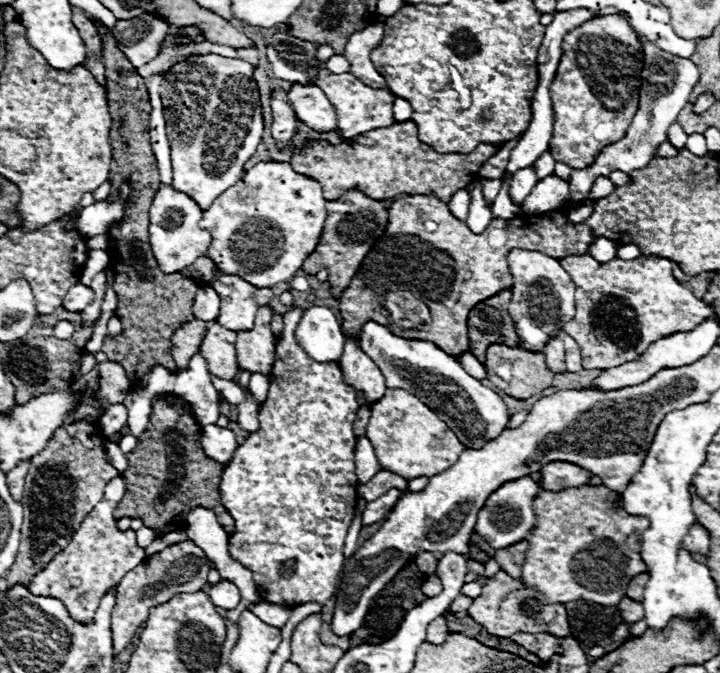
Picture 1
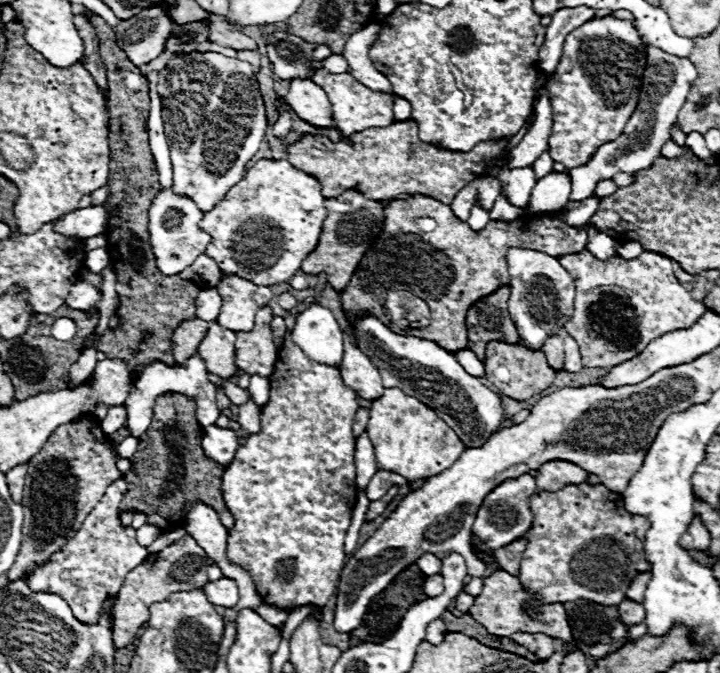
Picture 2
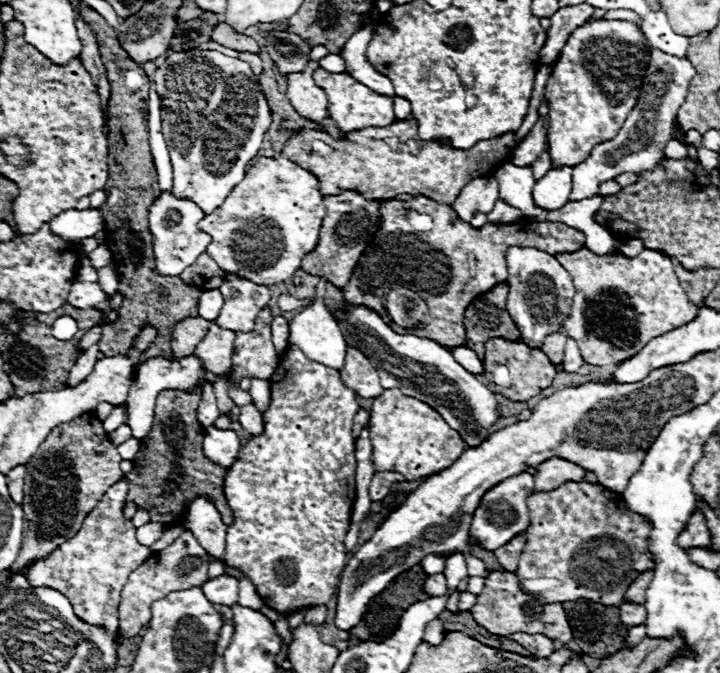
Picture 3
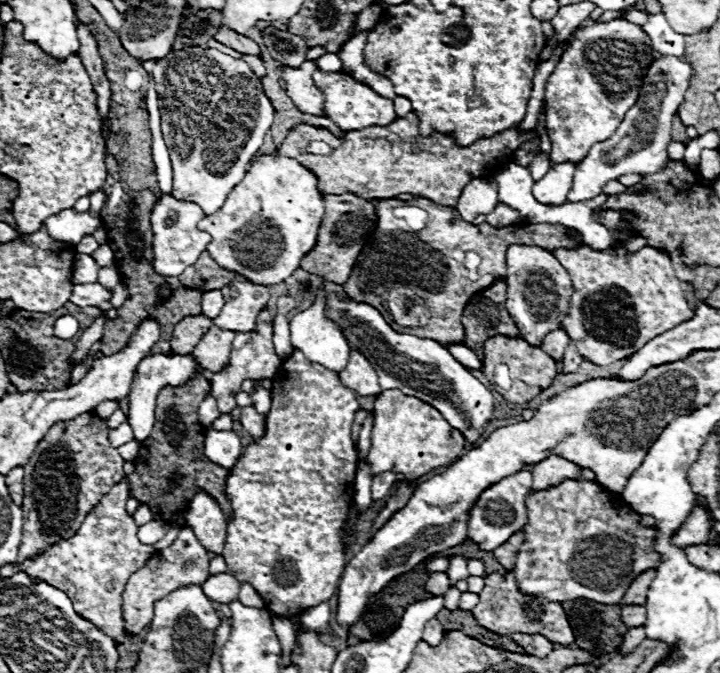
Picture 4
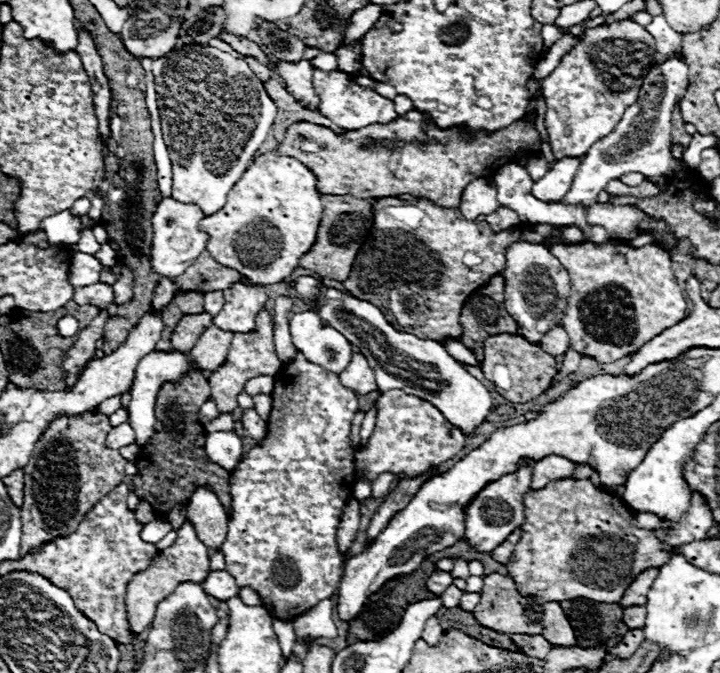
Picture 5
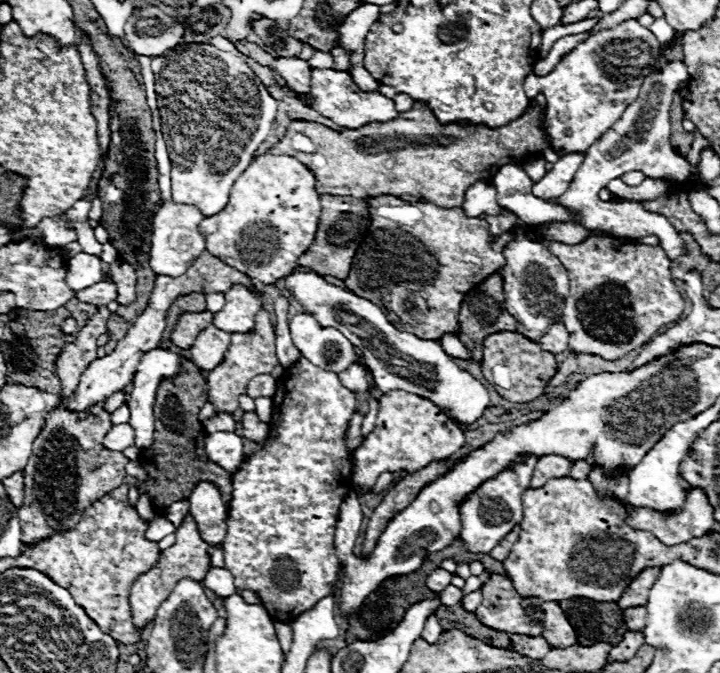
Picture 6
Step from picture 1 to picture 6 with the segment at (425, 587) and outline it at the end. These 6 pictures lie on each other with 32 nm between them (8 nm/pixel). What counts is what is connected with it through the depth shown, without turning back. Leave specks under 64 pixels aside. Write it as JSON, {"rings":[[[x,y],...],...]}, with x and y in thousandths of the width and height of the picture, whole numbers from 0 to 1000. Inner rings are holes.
{"rings":[[[606,844],[603,850],[594,853],[594,874],[603,880],[614,880],[625,868],[625,859],[628,859],[628,853],[622,847]]]}

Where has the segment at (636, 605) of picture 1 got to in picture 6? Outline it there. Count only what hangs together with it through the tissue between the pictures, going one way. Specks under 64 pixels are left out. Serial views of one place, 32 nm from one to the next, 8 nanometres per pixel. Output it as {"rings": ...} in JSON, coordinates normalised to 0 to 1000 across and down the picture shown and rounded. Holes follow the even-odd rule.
{"rings":[[[872,903],[867,909],[867,924],[872,930],[872,936],[894,936],[894,924],[897,924],[897,903]]]}

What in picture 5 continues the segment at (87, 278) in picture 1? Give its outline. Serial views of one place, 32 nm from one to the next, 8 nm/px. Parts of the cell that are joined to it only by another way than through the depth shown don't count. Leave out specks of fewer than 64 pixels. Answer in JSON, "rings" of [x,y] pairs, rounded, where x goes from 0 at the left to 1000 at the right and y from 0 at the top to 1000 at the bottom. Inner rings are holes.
{"rings":[[[142,363],[139,374],[133,377],[133,383],[139,386],[139,392],[144,395],[158,395],[161,392],[161,377],[158,377],[158,368],[153,363]]]}

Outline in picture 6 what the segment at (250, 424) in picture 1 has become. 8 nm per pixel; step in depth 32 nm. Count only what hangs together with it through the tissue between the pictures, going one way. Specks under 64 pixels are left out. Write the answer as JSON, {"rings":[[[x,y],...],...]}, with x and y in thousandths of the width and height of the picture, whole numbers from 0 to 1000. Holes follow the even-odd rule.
{"rings":[[[339,612],[336,633],[339,633],[339,651],[353,657],[367,657],[375,645],[375,633],[361,627],[361,621],[353,612]]]}

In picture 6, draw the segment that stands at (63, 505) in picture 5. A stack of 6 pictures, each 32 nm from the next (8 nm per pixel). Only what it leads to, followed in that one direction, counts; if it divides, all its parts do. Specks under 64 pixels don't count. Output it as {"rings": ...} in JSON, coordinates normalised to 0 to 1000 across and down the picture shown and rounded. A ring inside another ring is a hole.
{"rings":[[[144,594],[114,612],[97,612],[81,603],[64,618],[61,636],[50,648],[44,678],[33,695],[36,737],[25,755],[33,808],[58,802],[81,785],[100,785],[128,743],[172,719],[172,692],[181,684],[169,672],[153,672],[142,663],[142,651],[156,636],[153,621],[156,615],[144,609]]]}

